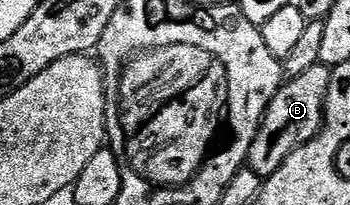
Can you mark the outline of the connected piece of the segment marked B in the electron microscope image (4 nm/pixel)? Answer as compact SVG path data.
M315 66L302 76L289 78L281 85L280 91L268 105L264 121L256 134L254 144L248 153L247 165L261 179L270 177L276 169L302 144L309 142L324 124L324 101L330 88L331 69L327 66Z

